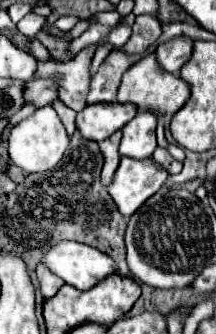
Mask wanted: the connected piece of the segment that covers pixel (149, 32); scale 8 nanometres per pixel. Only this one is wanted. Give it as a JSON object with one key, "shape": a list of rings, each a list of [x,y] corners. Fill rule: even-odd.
{"shape":[[[136,16],[136,22],[132,26],[132,36],[130,40],[120,46],[118,50],[120,52],[126,52],[126,54],[140,54],[140,52],[146,52],[150,44],[154,44],[158,40],[158,36],[162,34],[162,24],[160,20],[156,20],[154,16]]]}

